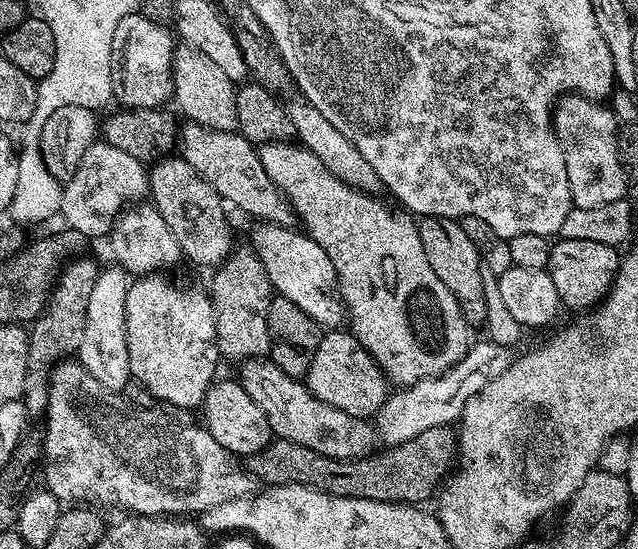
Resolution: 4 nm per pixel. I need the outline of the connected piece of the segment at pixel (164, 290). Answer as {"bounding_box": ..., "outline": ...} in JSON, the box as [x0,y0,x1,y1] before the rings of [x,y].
{"bounding_box":[124,274,218,410],"outline":[[[166,274],[139,276],[126,292],[124,314],[128,338],[128,366],[131,377],[154,395],[155,401],[171,404],[174,410],[198,410],[206,403],[206,392],[215,383],[218,372],[218,335],[214,321],[214,303],[209,295],[198,288],[181,288],[173,284]]]}

